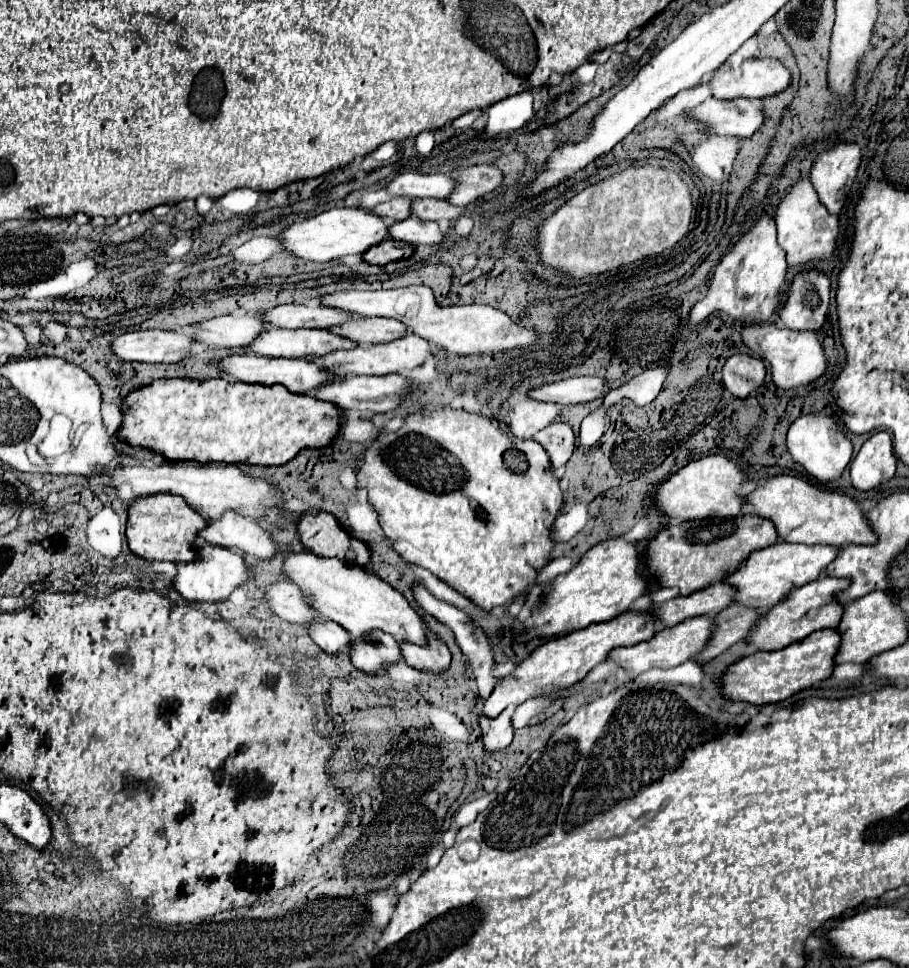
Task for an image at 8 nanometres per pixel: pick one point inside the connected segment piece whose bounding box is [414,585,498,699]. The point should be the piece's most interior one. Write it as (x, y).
(472, 641)

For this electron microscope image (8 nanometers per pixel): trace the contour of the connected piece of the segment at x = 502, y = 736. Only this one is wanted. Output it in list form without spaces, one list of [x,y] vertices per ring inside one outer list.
[[[508,707],[496,719],[480,717],[482,745],[484,745],[486,753],[494,753],[494,751],[506,749],[512,743],[512,735],[514,735],[514,729],[512,729],[512,723],[510,723],[512,713],[514,713],[514,707]]]

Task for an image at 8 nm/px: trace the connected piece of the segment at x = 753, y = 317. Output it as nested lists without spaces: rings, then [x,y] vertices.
[[[760,215],[758,221],[734,243],[734,247],[716,265],[706,297],[698,301],[690,311],[688,327],[698,325],[714,311],[724,311],[744,325],[768,323],[784,297],[786,267],[786,253],[776,241],[776,223],[768,215]]]

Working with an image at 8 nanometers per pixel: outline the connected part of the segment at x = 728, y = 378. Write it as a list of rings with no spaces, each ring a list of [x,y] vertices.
[[[732,355],[724,363],[724,387],[736,395],[738,399],[746,399],[752,391],[756,391],[766,377],[764,361],[752,355]]]

